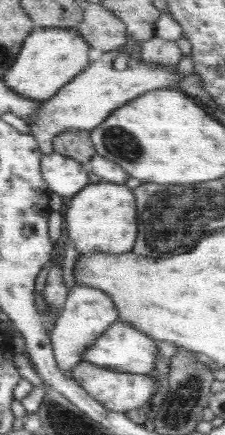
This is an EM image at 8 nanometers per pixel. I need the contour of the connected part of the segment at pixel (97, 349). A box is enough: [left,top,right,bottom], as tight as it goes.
[82,321,160,375]

